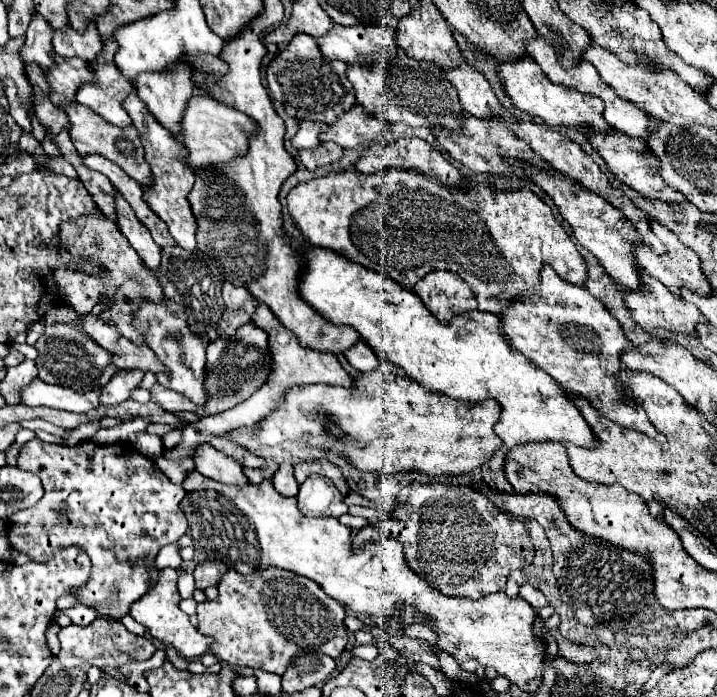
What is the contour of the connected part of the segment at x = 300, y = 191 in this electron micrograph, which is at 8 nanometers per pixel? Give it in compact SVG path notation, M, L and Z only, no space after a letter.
M382 168L378 174L330 172L322 178L298 184L288 194L288 210L302 234L320 248L330 248L348 260L374 268L406 288L418 282L420 274L450 270L472 288L478 306L502 312L512 298L536 286L540 266L550 264L556 274L572 284L582 286L586 278L584 258L576 250L566 230L556 222L552 208L544 204L530 188L494 190L492 186L464 180L464 186L444 186L440 180L422 176L418 170Z

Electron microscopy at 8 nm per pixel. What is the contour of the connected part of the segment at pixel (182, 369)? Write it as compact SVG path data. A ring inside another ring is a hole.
M164 298L162 302L140 300L138 302L138 310L132 314L132 324L144 336L144 342L154 350L158 360L168 370L168 372L158 372L156 374L156 382L166 386L166 388L170 388L170 390L180 392L192 404L204 408L204 404L208 400L208 392L204 388L206 346L210 344L210 340L190 332L184 306L180 306L178 302L174 302L170 298Z

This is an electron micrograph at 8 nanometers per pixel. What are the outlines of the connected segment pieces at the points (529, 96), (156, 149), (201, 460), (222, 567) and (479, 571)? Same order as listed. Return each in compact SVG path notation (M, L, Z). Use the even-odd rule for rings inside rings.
M522 56L516 62L500 62L500 66L496 68L496 76L500 78L506 94L510 96L512 104L518 110L524 110L532 116L540 116L552 128L566 126L566 128L574 128L574 130L584 130L584 126L588 126L590 130L610 132L610 126L602 118L604 102L600 98L582 94L582 92L562 86L562 84L552 84L530 56Z
M132 82L132 86L134 86L134 90L122 102L122 108L130 114L132 124L138 130L138 136L144 146L144 158L152 170L152 184L148 188L142 186L144 200L148 202L152 212L166 222L166 226L178 246L184 246L186 250L196 250L196 220L194 220L190 204L186 200L188 192L194 186L194 172L184 162L184 158L186 158L184 144L178 142L168 130L164 130L164 126L160 126L160 122L156 122L156 118L148 112L144 102L138 98L134 82Z
M210 446L200 448L193 455L193 459L196 460L196 470L212 480L230 484L230 486L244 486L248 482L246 474L232 458L216 452Z
M204 560L194 568L194 586L200 590L206 590L210 584L218 584L218 580L224 576L228 570L226 564L220 560Z
M414 482L398 492L392 518L382 520L378 526L386 538L394 538L404 546L406 562L420 578L440 592L448 592L452 596L478 598L480 594L488 596L494 592L504 592L508 574L512 570L524 570L534 558L534 546L528 538L526 526L518 520L510 520L484 494L468 486Z

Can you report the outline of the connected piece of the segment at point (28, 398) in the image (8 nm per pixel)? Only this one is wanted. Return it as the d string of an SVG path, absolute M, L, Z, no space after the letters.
M34 378L28 386L20 390L20 404L24 406L48 406L48 408L58 408L58 410L68 410L68 412L90 412L96 408L100 402L100 392L74 392L64 386L52 386L42 382L40 378Z

